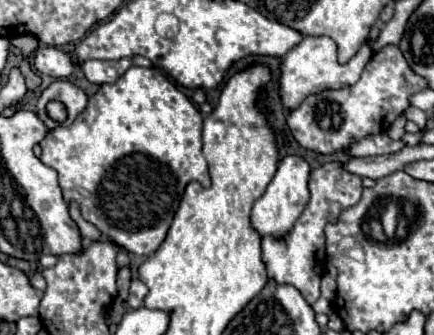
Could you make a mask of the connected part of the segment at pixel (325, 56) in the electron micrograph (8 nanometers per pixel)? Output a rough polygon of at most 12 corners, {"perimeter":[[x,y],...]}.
{"perimeter":[[304,37],[280,59],[288,111],[314,93],[352,87],[366,45],[346,63],[326,37]]}

